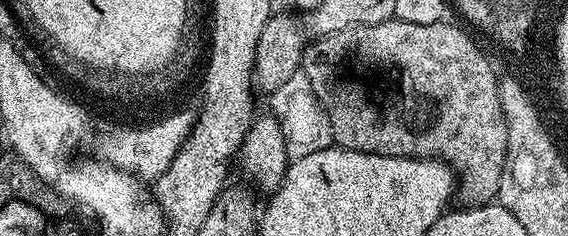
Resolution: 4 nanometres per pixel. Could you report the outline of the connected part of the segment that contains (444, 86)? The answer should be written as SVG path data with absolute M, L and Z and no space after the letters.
M392 18L385 22L377 22L377 26L353 26L335 32L332 36L320 36L314 42L308 43L307 50L303 54L301 71L307 75L309 82L313 82L313 90L329 118L332 141L338 147L378 156L400 156L410 160L441 160L451 167L457 177L457 200L460 200L458 203L468 208L480 208L483 204L492 203L498 197L501 174L505 170L507 161L507 127L505 114L501 110L500 77L495 76L486 54L457 25L447 23L416 26L411 22L401 22Z

